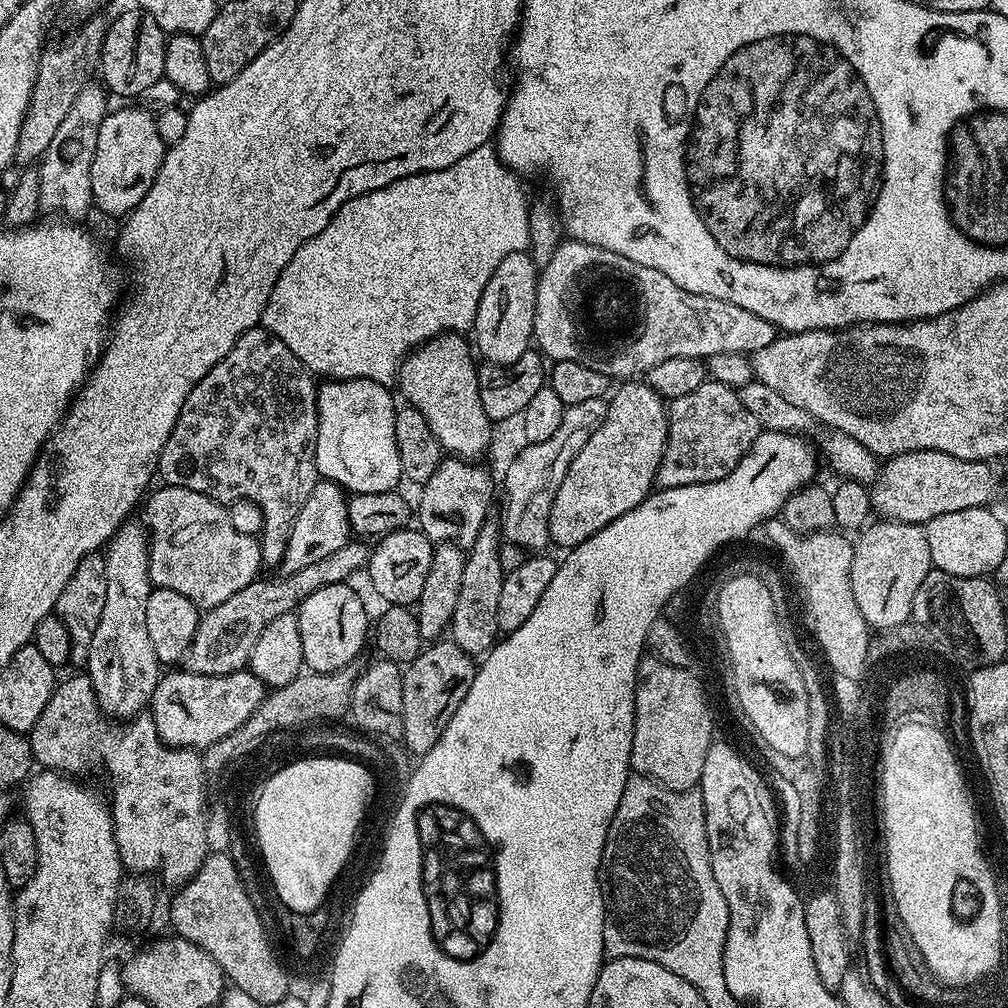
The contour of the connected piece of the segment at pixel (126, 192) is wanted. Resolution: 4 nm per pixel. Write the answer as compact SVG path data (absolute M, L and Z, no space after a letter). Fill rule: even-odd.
M140 108L109 111L98 130L92 163L92 198L97 209L100 207L112 216L123 217L139 206L164 160L166 145L158 138L156 117L151 111Z

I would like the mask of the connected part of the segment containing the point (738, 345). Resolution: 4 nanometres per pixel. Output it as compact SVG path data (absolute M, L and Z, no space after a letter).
M565 239L559 244L550 258L538 272L536 282L536 309L534 310L534 344L549 361L565 360L566 362L582 362L582 366L590 366L590 370L598 370L603 376L615 378L632 378L635 372L646 374L658 362L666 362L666 358L707 358L716 354L734 354L735 352L751 354L762 350L762 346L770 346L778 335L778 330L770 322L758 318L758 314L750 314L750 310L742 310L742 306L734 306L725 300L713 296L699 296L682 290L682 286L674 286L666 274L658 274L658 270L650 270L646 266L638 266L638 262L630 262L630 258L622 258L622 254L614 254L610 250L602 250L598 246L590 246L581 240Z

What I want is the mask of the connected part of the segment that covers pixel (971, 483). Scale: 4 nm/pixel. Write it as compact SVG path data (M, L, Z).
M918 450L885 459L871 485L872 510L877 517L927 525L938 514L986 508L1000 492L1000 476L986 460L954 458L942 450Z

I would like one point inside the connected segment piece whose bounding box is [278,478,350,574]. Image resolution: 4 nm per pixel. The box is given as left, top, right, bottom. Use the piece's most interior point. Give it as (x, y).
(322, 525)

